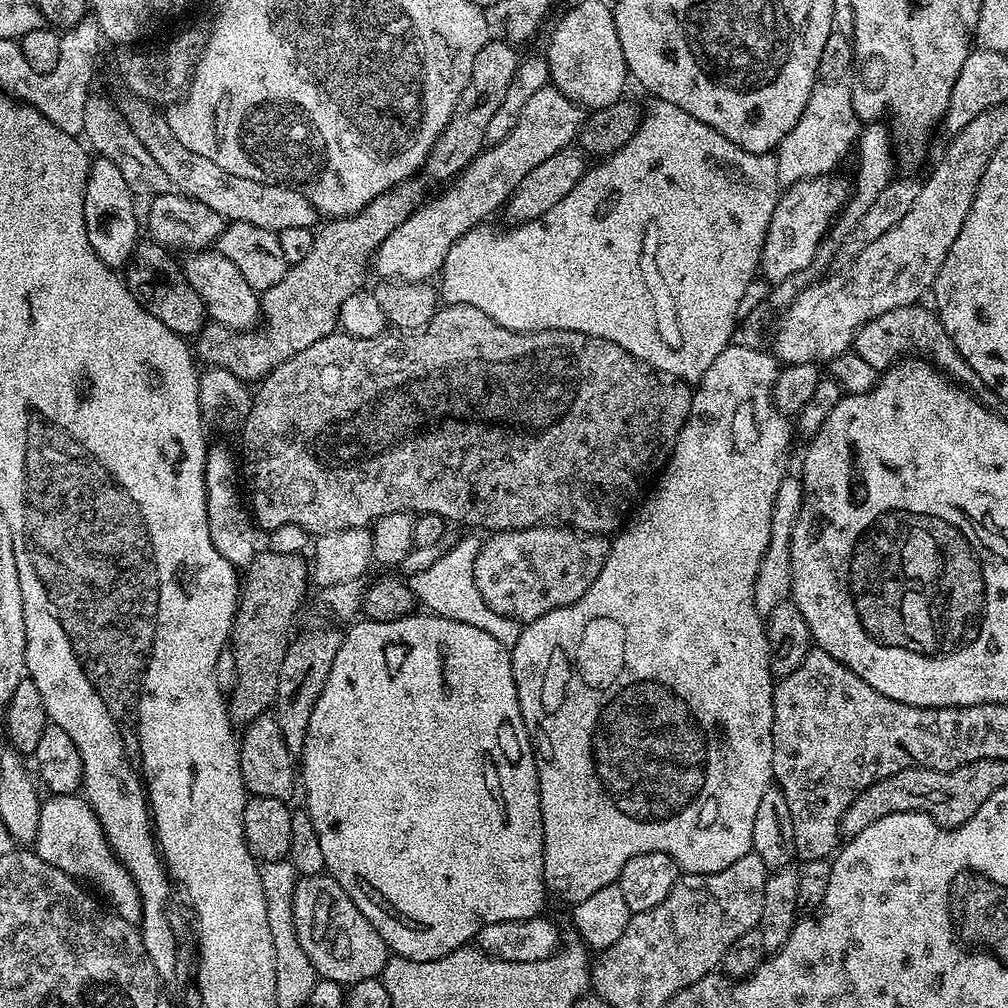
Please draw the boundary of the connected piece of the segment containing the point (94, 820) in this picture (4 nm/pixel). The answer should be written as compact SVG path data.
M49 795L41 803L34 851L37 856L50 862L50 866L62 870L73 880L85 885L93 884L97 888L95 891L111 905L117 916L121 916L126 922L139 925L144 914L144 905L140 903L136 880L112 851L100 825L100 819L83 795Z

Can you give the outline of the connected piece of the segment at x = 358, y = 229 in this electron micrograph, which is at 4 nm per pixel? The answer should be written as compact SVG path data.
M409 178L403 184L398 184L395 188L389 188L378 198L371 200L355 216L329 219L327 221L328 225L321 232L317 231L315 233L316 241L310 250L310 254L306 254L306 258L302 258L302 262L291 265L282 278L282 282L270 286L270 290L266 290L262 294L262 316L266 324L268 320L268 332L260 332L261 330L235 332L232 328L227 328L222 324L208 322L195 337L195 355L203 363L205 360L205 365L213 368L225 368L226 371L230 371L242 381L259 382L268 373L273 372L279 364L294 358L294 354L306 350L306 346L314 346L314 342L318 342L330 333L337 331L342 304L350 295L361 290L364 284L364 271L367 268L369 271L370 261L375 257L376 251L380 249L380 243L394 229L402 226L402 222L406 222L406 218L412 215L414 209L421 203L422 198L420 198L420 184L418 181L419 179Z

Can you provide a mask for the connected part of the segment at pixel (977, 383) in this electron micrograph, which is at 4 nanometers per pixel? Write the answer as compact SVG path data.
M919 303L905 308L895 308L863 324L856 332L855 354L877 370L887 370L901 358L908 358L913 354L923 354L949 380L959 384L961 388L968 389L985 408L995 409L998 404L996 393L982 382L980 375L962 358L962 354L946 334L935 311L931 307L924 307L923 303Z

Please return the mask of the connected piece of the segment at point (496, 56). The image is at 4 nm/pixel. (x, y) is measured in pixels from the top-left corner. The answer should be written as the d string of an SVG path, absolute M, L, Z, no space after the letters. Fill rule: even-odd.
M490 38L478 54L474 54L474 70L470 70L470 78L466 82L466 90L458 98L454 106L454 115L450 122L440 131L440 137L428 152L426 172L436 180L451 181L460 175L464 168L485 147L486 126L490 118L497 112L498 105L510 87L510 78L514 78L514 70L522 59L521 53L509 41L503 38Z

